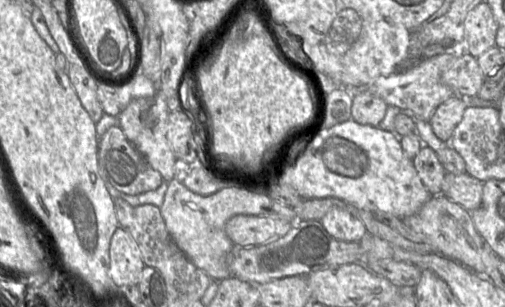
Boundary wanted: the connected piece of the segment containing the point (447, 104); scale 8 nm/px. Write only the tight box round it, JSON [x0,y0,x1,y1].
[429,95,466,143]

